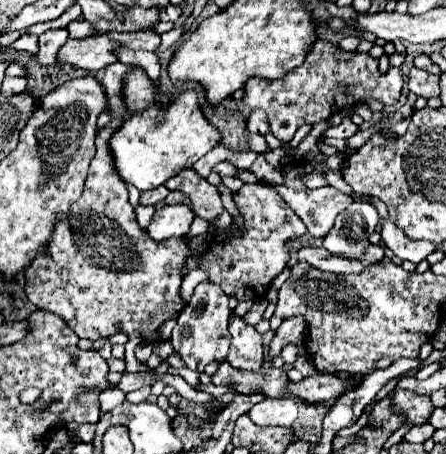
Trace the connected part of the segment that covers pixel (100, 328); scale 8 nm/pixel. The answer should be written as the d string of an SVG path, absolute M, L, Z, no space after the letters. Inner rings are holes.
M115 62L104 69L102 85L108 95L110 113L116 117L106 129L98 131L96 135L96 157L90 163L90 173L86 179L86 187L82 197L72 205L66 221L60 221L56 225L56 231L48 243L48 249L36 257L36 261L24 271L26 285L24 291L28 299L38 307L46 309L50 313L56 313L66 321L66 325L84 339L98 341L100 337L108 337L114 333L126 333L130 339L136 339L138 343L150 343L158 339L158 327L176 317L180 313L182 299L180 299L180 283L182 273L180 267L184 259L190 255L186 247L186 239L168 239L166 243L158 243L148 233L144 233L134 215L134 207L128 203L128 191L126 183L120 181L116 171L112 171L112 155L108 155L108 139L120 127L122 117L126 115L126 107L122 101L122 81L124 75L133 66Z

